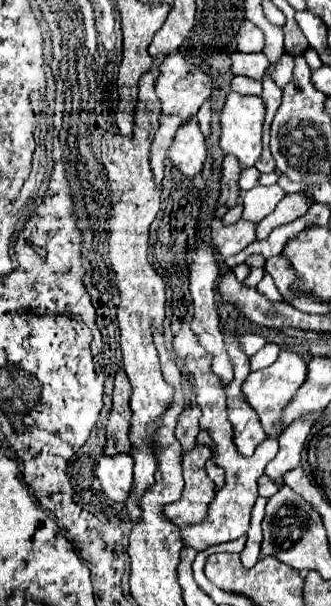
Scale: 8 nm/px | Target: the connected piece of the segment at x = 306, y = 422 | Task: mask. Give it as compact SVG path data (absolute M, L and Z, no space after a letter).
M315 416L311 418L299 418L295 420L289 428L283 430L283 434L277 438L279 440L279 452L277 456L267 464L265 468L265 476L271 478L275 484L283 484L283 476L299 466L301 460L301 450L311 434Z

